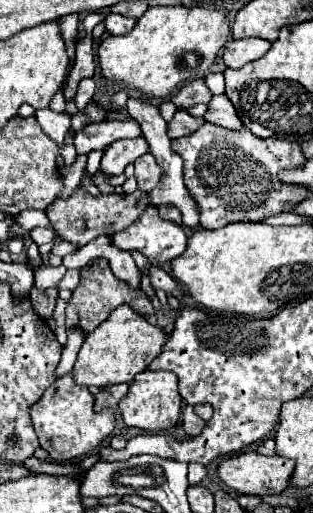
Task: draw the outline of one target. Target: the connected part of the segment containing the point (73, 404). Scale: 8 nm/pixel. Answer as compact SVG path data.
M72 371L46 389L42 399L30 409L30 415L40 439L40 447L46 449L56 463L70 463L94 453L116 425L112 409L104 409L100 413L94 411L92 393L88 391L88 387L74 383Z

